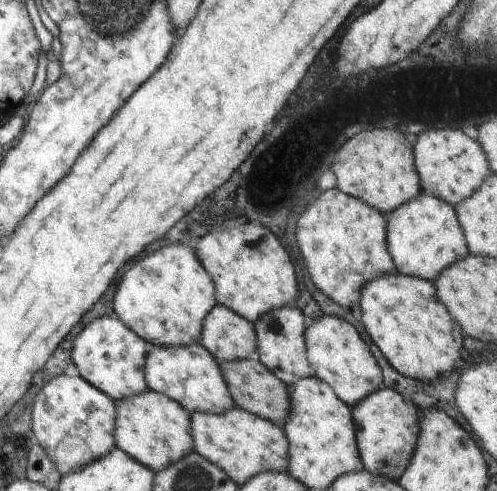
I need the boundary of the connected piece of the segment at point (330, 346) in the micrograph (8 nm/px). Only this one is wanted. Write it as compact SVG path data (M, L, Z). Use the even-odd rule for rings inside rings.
M324 314L317 320L309 321L306 326L304 341L307 362L315 377L329 384L342 402L353 407L382 386L382 370L352 324Z

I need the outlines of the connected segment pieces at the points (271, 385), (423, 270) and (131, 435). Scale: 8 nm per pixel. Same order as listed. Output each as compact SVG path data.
M255 357L238 361L220 361L218 364L235 407L270 420L276 426L284 428L289 416L289 397L286 385L270 373Z
M420 193L386 217L388 252L398 273L434 282L440 272L469 255L453 205L436 196Z
M151 389L116 401L115 422L116 447L154 472L168 468L194 450L190 413L176 400Z

